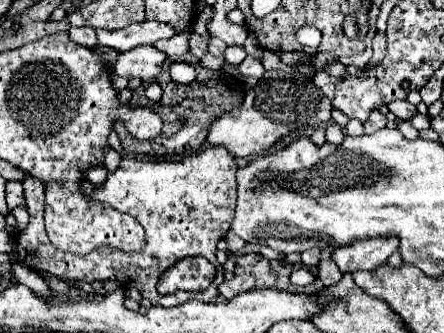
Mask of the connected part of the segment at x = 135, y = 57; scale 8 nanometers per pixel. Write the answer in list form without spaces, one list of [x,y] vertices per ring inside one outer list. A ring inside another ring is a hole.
[[[140,45],[118,55],[114,73],[126,79],[132,79],[132,77],[152,79],[160,75],[164,61],[166,61],[166,55],[158,51],[154,45]]]

